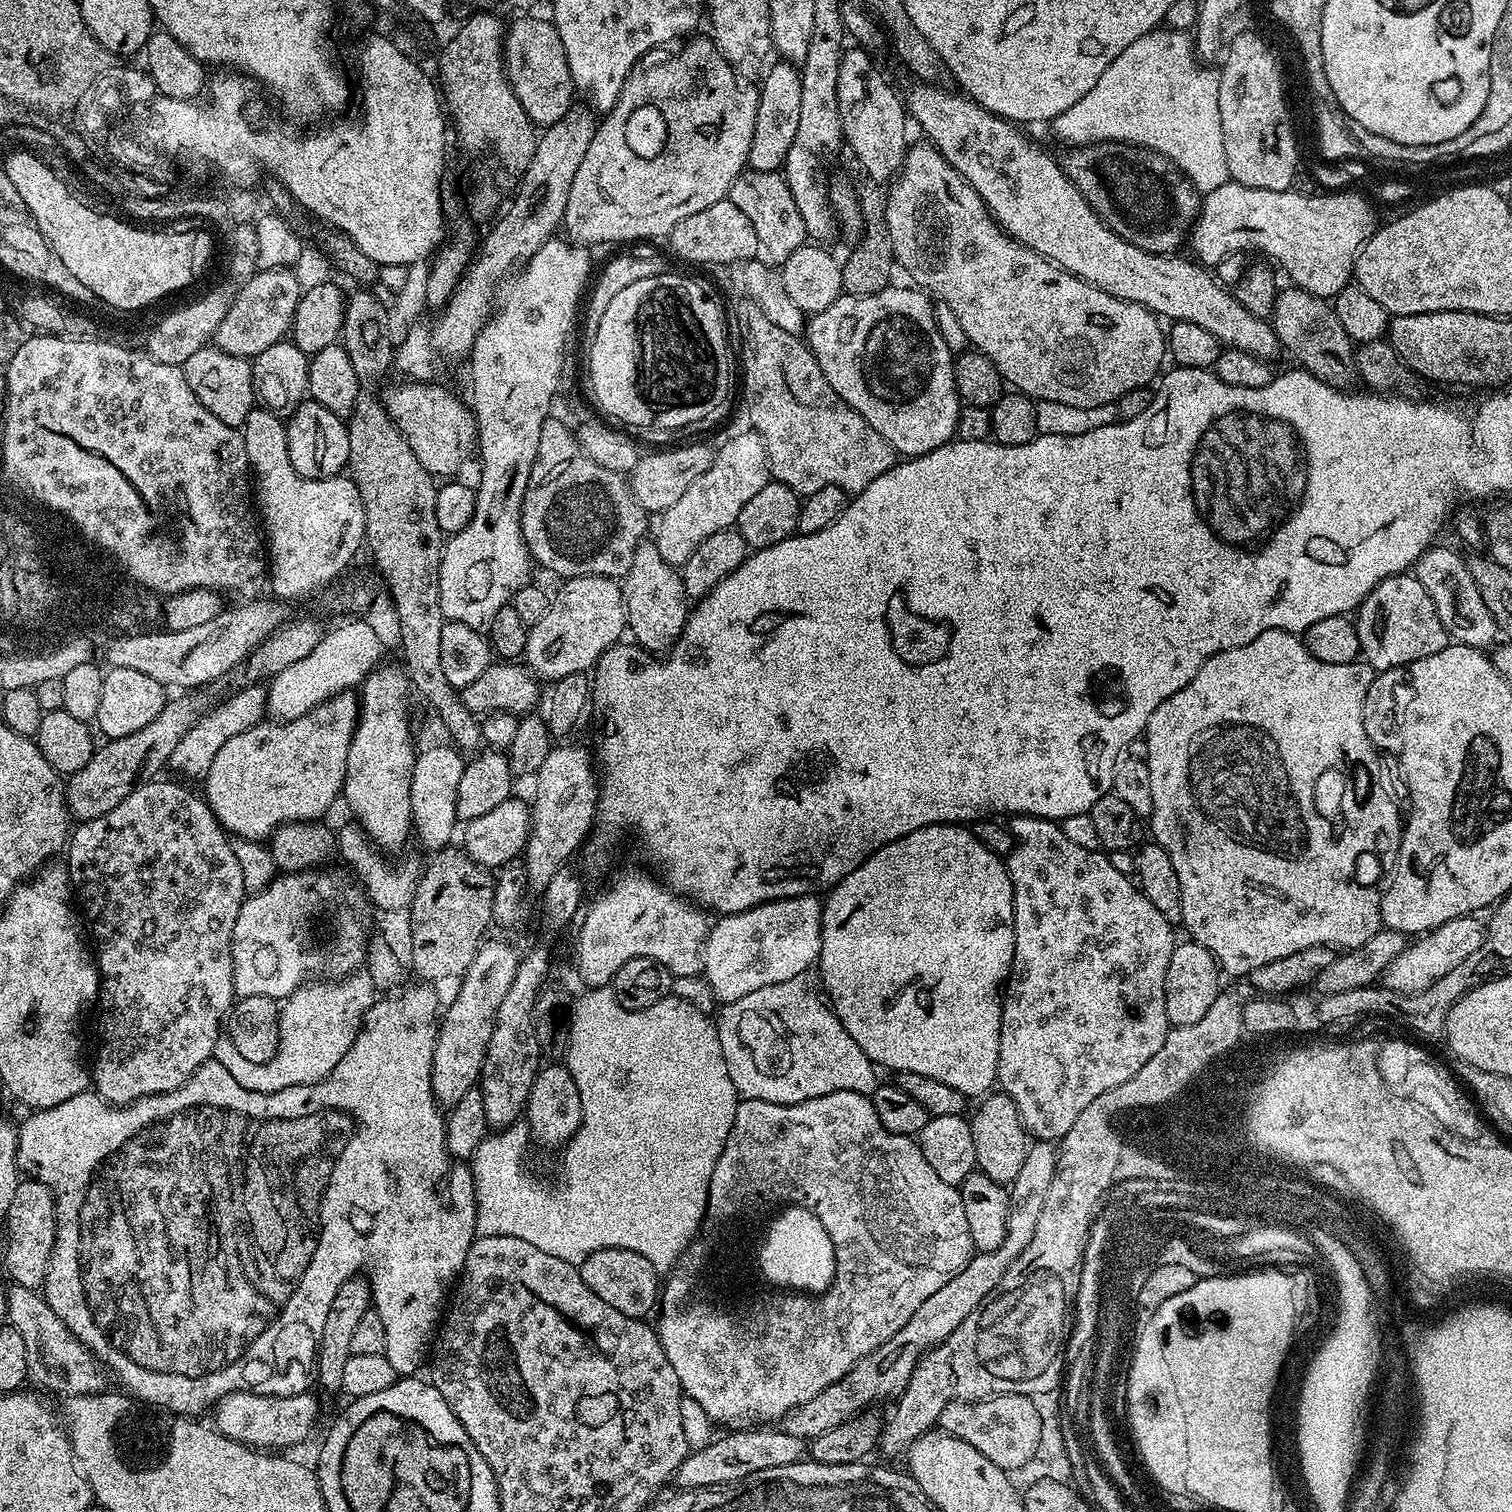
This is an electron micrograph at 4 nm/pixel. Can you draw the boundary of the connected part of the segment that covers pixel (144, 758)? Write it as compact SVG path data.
M200 690L181 691L173 695L176 696L173 700L171 697L164 703L158 718L154 718L150 726L142 726L142 730L134 730L134 734L126 734L126 738L105 739L104 745L93 751L88 764L67 777L69 813L80 822L102 818L102 814L110 814L110 810L114 810L114 806L118 806L118 802L122 802L122 798L129 796L135 788L157 779L163 773L160 771L168 768L168 759L170 754L174 754L174 748L204 716L204 694Z

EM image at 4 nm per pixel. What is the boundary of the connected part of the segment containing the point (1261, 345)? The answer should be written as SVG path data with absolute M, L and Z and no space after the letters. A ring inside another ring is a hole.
M913 83L913 88L906 92L906 112L909 117L925 132L933 148L937 148L988 207L992 219L1003 228L1007 236L1013 236L1022 246L1034 250L1040 256L1057 264L1074 274L1079 280L1101 288L1119 300L1128 300L1131 304L1143 304L1145 308L1156 313L1157 317L1168 322L1181 320L1194 322L1202 330L1210 330L1221 345L1248 352L1251 356L1272 358L1278 352L1276 331L1267 319L1250 314L1242 302L1224 284L1218 282L1207 267L1201 266L1195 259L1183 260L1183 255L1169 254L1159 256L1142 250L1126 242L1110 226L1101 220L1098 213L1086 202L1086 198L1070 182L1063 167L1046 152L1043 152L1028 136L1023 136L1021 129L1011 120L1003 120L990 110L986 110L975 100L956 90L935 88L929 84Z

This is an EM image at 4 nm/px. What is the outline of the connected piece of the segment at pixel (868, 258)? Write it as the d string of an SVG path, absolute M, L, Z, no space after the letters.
M845 147L842 152L843 156L845 170L852 172L850 183L860 203L860 209L864 215L864 223L868 229L860 237L855 247L853 247L857 248L849 254L848 261L846 259L843 261L842 286L847 295L869 296L870 294L878 294L893 283L892 268L894 269L894 257L892 254L892 244L888 240L887 232L884 231L886 196L882 191L881 185L866 174L866 170L862 166L862 162L858 162L858 154L854 154L854 150Z

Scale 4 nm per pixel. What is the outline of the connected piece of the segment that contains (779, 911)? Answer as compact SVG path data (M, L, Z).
M816 894L807 896L787 896L785 900L772 900L769 904L760 904L745 912L729 912L721 915L720 920L708 929L708 938L700 951L702 977L708 983L712 996L720 1000L721 1005L746 998L762 986L786 982L795 976L803 976L808 968L817 963L820 956L820 935L822 934L822 914L824 906L821 897Z

